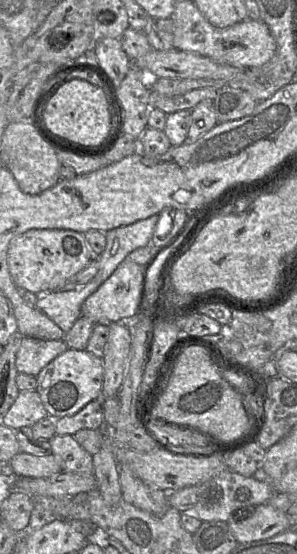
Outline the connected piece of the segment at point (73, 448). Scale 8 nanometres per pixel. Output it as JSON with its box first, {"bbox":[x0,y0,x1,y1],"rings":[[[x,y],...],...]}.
{"bbox":[49,435,93,476],"rings":[[[55,435],[49,441],[52,454],[56,457],[62,472],[80,476],[93,474],[92,455],[84,450],[72,435]]]}

